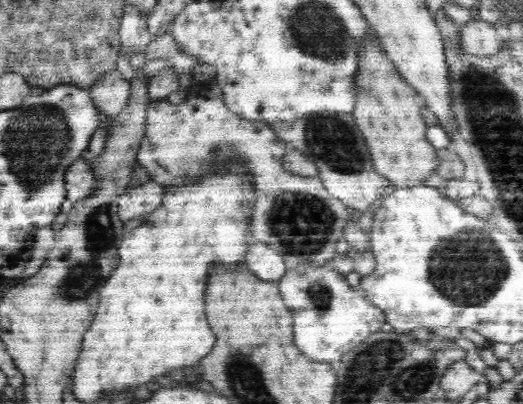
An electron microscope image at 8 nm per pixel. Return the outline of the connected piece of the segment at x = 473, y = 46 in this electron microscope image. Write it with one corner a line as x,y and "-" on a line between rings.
475,18
470,19
463,27
461,32
461,48
465,52
474,54
478,57
490,57
500,50
498,44
498,34
504,33
500,28

